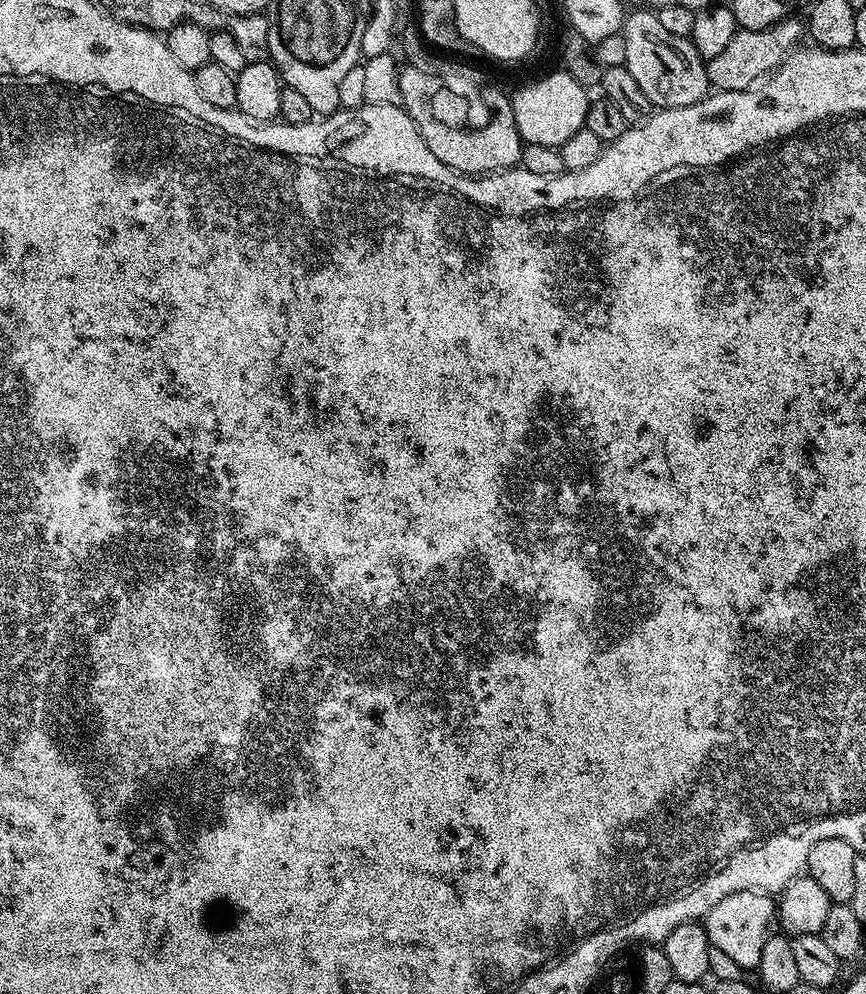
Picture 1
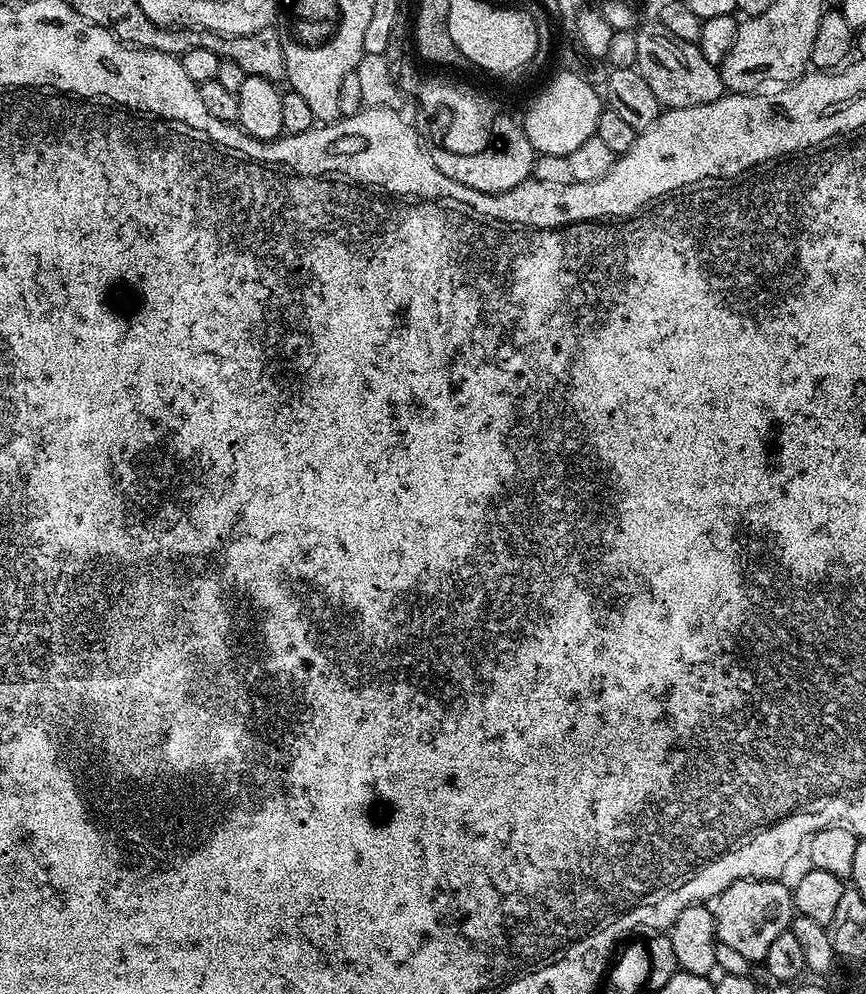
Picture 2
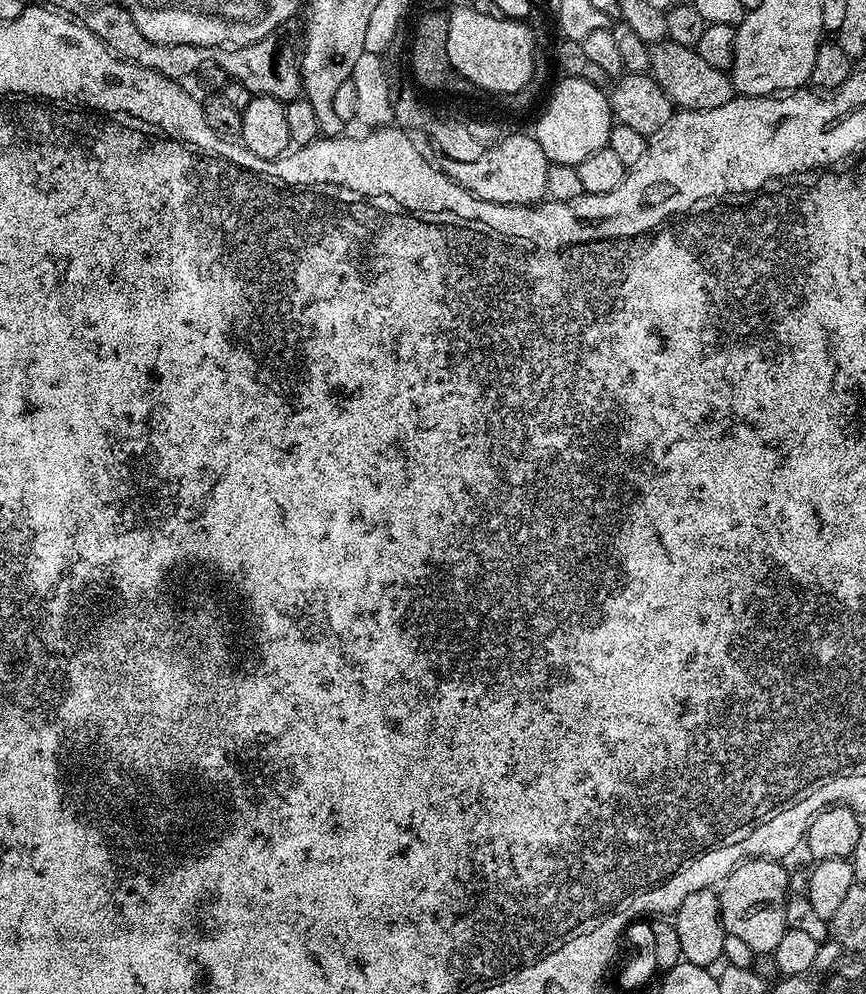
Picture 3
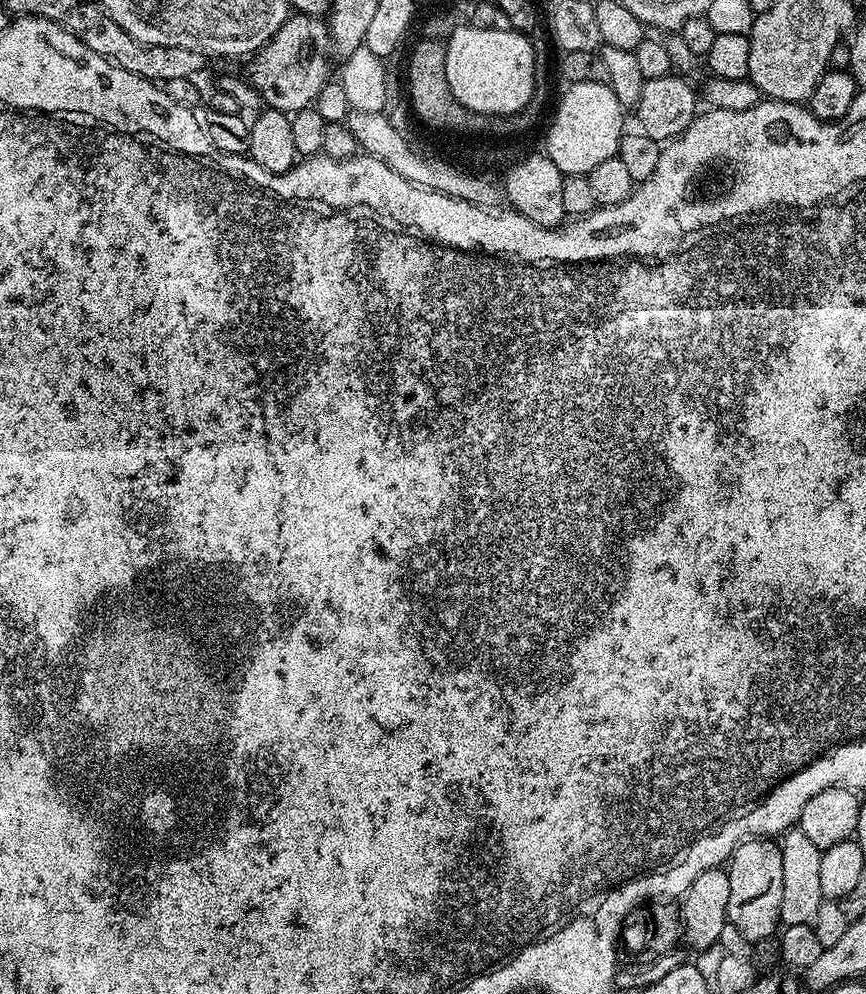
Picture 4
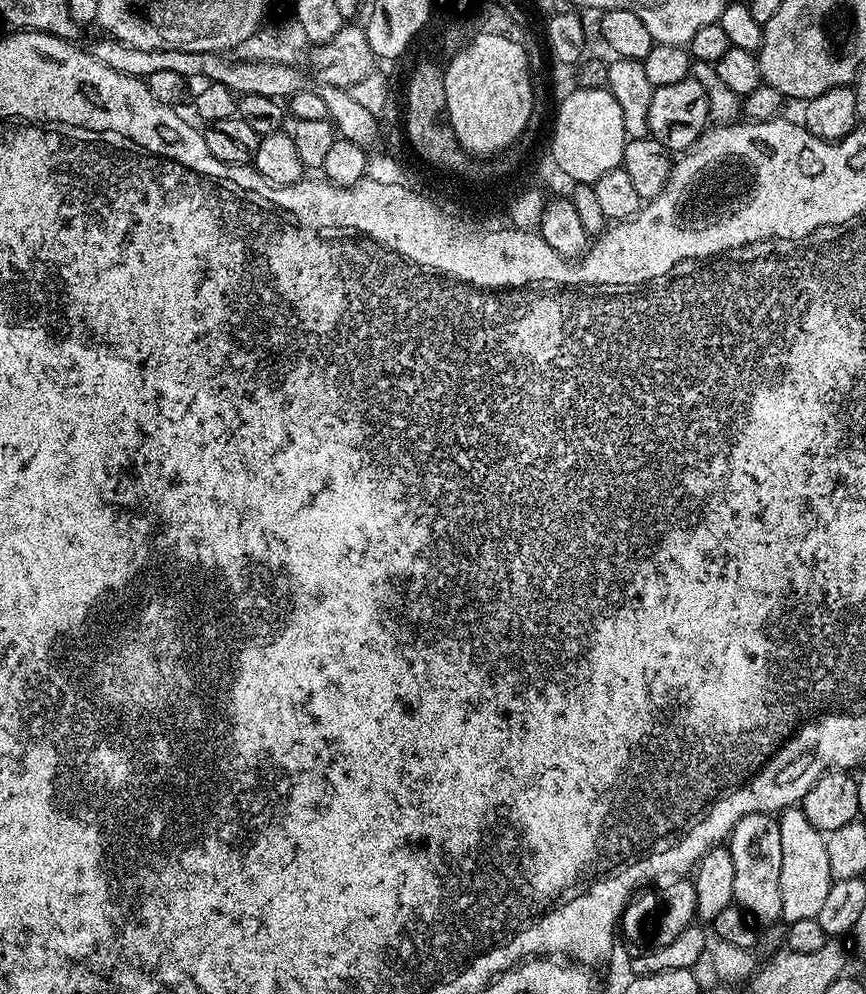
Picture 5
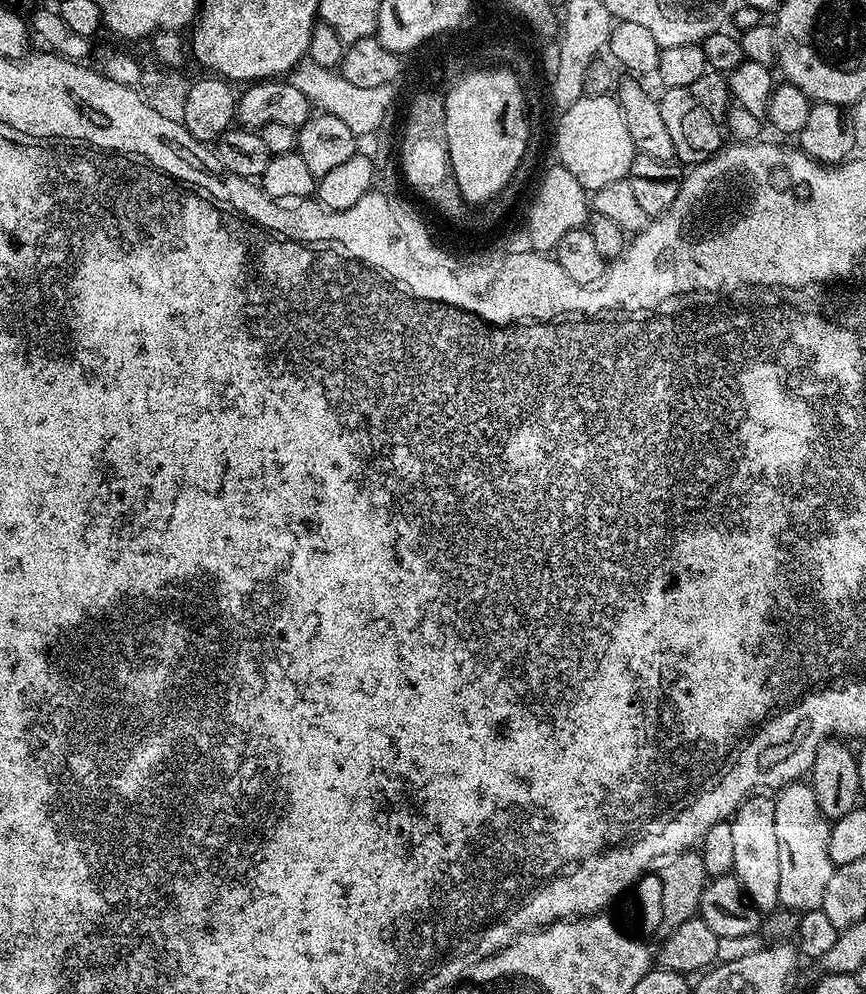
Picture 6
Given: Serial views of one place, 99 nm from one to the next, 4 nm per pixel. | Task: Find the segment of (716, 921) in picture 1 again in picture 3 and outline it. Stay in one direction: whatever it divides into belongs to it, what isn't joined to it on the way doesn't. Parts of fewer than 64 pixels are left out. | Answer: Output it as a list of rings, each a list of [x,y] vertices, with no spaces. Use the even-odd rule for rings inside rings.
[[[745,858],[724,877],[720,893],[722,922],[727,935],[738,938],[758,954],[775,953],[782,934],[790,927],[788,915],[788,872],[780,860]]]

